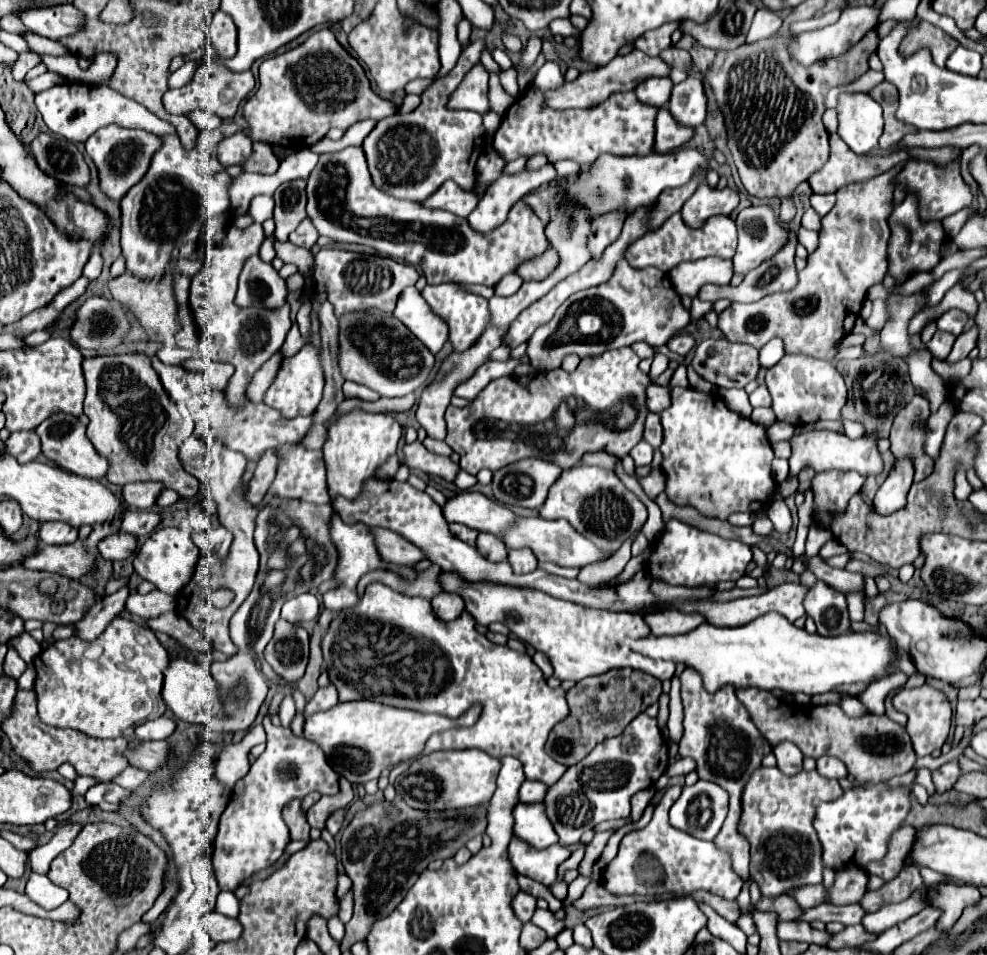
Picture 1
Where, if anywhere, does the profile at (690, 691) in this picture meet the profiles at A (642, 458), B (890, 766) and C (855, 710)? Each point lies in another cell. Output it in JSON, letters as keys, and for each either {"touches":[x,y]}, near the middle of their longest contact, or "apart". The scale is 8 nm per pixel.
{"A":"apart","B":{"touches":[751,720]},"C":"apart"}

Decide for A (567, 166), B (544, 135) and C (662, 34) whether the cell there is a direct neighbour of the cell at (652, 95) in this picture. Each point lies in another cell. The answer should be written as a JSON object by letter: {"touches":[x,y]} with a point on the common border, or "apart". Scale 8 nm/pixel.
{"A":"apart","B":{"touches":[644,102]},"C":"apart"}

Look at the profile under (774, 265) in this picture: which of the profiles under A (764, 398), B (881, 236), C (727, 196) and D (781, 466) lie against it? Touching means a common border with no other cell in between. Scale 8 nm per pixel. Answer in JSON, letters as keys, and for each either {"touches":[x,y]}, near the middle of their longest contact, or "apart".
{"A":"apart","B":{"touches":[768,294]},"C":"apart","D":"apart"}

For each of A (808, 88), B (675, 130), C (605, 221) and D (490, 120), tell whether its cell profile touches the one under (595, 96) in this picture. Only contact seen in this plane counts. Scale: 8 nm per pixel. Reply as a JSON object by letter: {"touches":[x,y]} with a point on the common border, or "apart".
{"A":{"touches":[667,62]},"B":"apart","C":"apart","D":"apart"}

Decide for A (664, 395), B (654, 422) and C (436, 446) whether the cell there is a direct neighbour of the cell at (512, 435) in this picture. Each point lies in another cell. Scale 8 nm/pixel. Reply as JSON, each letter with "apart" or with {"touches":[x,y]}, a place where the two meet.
{"A":{"touches":[645,397]},"B":{"touches":[643,425]},"C":{"touches":[448,446]}}

